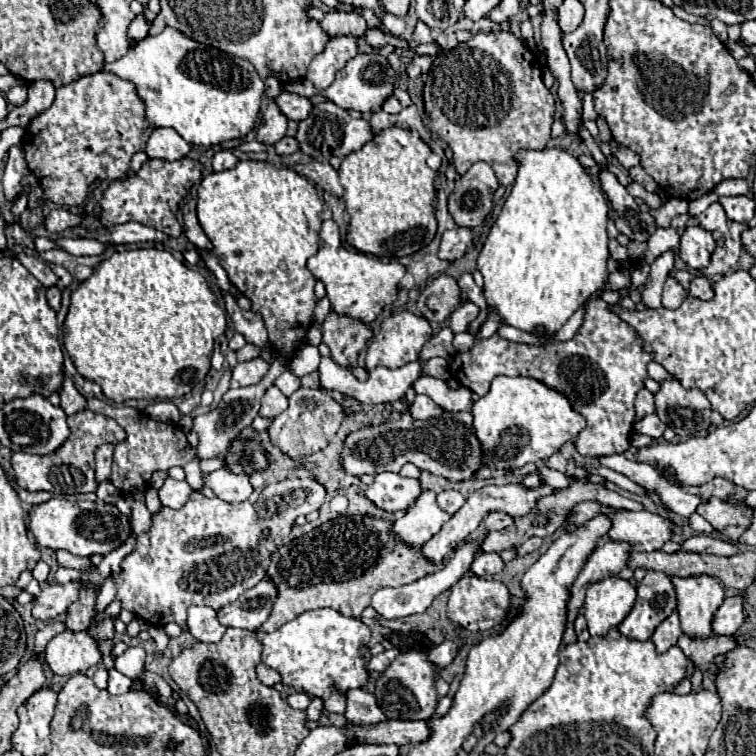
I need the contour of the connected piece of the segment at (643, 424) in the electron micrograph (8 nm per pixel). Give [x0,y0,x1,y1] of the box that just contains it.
[634,413,666,440]

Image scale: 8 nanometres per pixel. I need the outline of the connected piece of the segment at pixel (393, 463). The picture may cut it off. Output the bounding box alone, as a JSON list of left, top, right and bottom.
[342,412,482,482]

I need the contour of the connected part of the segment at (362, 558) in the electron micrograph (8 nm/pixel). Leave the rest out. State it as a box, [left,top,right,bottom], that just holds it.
[260,514,444,632]

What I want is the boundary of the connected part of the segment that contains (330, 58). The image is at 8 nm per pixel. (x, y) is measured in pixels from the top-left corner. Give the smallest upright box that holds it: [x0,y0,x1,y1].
[306,36,358,90]

